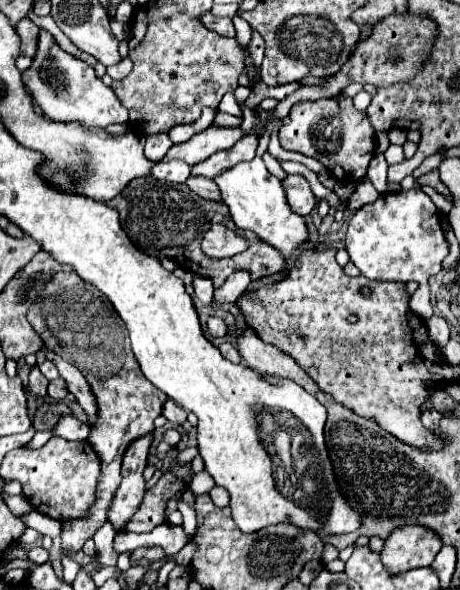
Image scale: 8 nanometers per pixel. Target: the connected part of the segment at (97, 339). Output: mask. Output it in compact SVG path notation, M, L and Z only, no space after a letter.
M57 272L55 280L51 280L49 286L41 290L41 300L33 304L31 312L27 312L27 320L31 320L35 332L43 336L43 342L49 350L75 364L83 372L99 400L99 420L93 422L89 436L93 450L101 458L103 470L97 488L97 500L87 522L63 522L63 548L69 552L77 552L83 542L91 538L107 520L109 506L121 484L123 452L135 438L141 438L155 430L153 420L163 412L163 404L169 398L143 376L131 352L127 328L115 312L113 304L95 286L83 282L75 272Z

